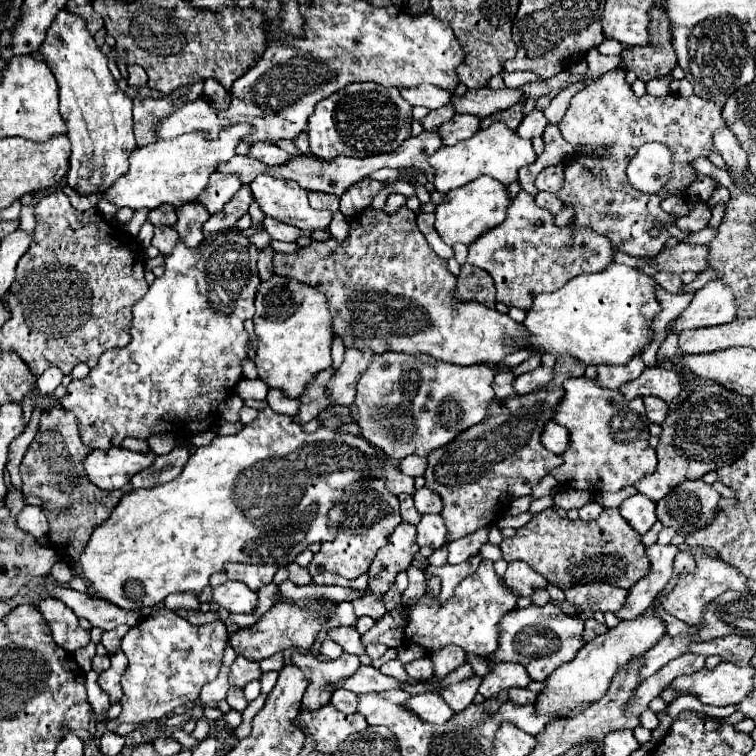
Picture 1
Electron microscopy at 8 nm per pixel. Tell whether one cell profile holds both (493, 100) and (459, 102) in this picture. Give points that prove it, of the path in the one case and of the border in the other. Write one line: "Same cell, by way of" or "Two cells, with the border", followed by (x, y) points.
Same cell, by way of (476, 106)

